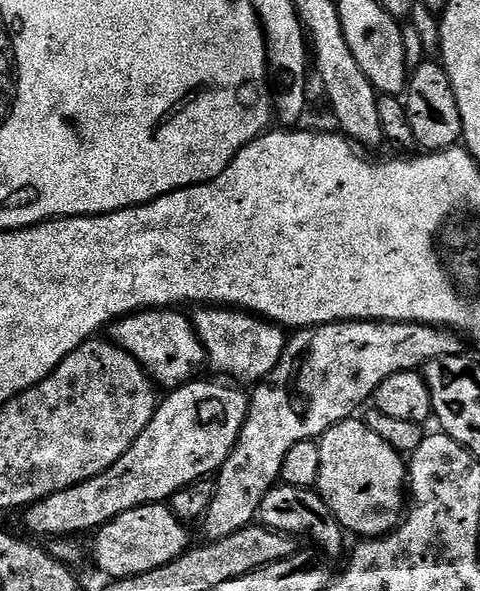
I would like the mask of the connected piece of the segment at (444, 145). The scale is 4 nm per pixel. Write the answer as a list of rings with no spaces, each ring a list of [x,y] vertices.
[[[423,60],[419,66],[410,70],[405,90],[405,104],[409,115],[409,127],[420,150],[454,149],[462,142],[461,107],[457,107],[457,95],[453,95],[453,83],[449,83],[449,75],[438,60]]]

